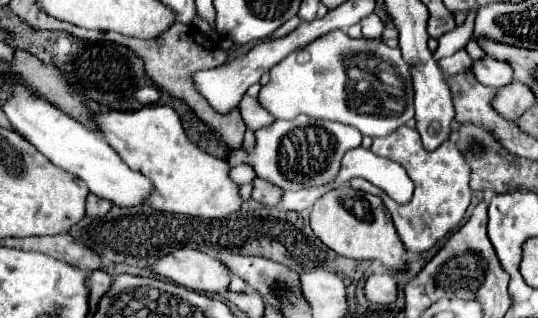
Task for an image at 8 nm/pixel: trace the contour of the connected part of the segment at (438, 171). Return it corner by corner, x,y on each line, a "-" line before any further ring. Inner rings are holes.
403,125
391,135
373,139
371,151
379,157
387,157
387,159
403,165
403,169
415,183
413,199
405,205
399,205
385,191
381,191
379,187
373,187
365,179
351,179
351,187
357,191
379,195
383,199
385,207
389,209
389,213
393,217
397,235
407,251
423,253
423,251
431,249
439,239
443,239
451,229
457,229
461,225
465,211
471,203
471,187
469,187
469,165
465,163
463,155
455,147
455,141
449,139
449,143
443,143
437,151
427,153
421,145
419,133
415,129
409,129

